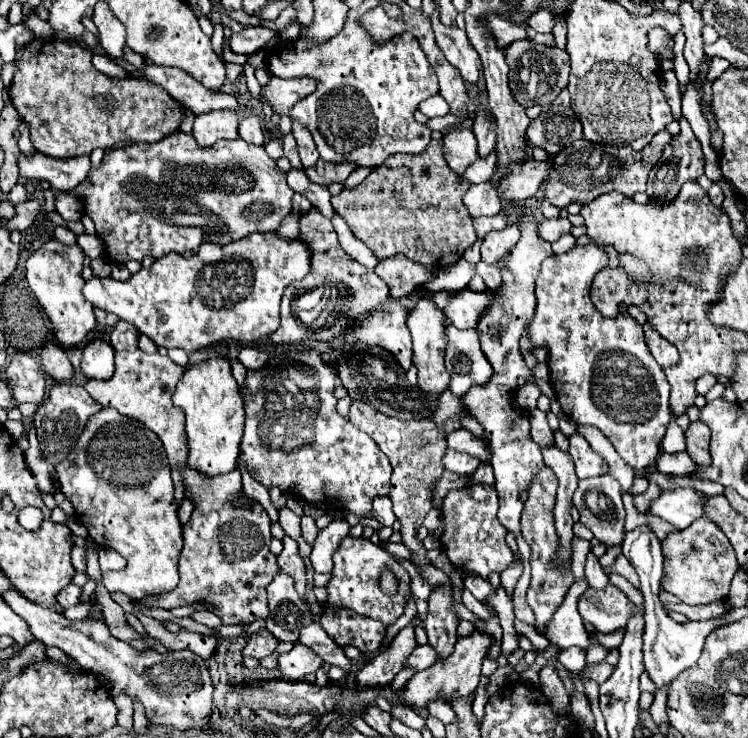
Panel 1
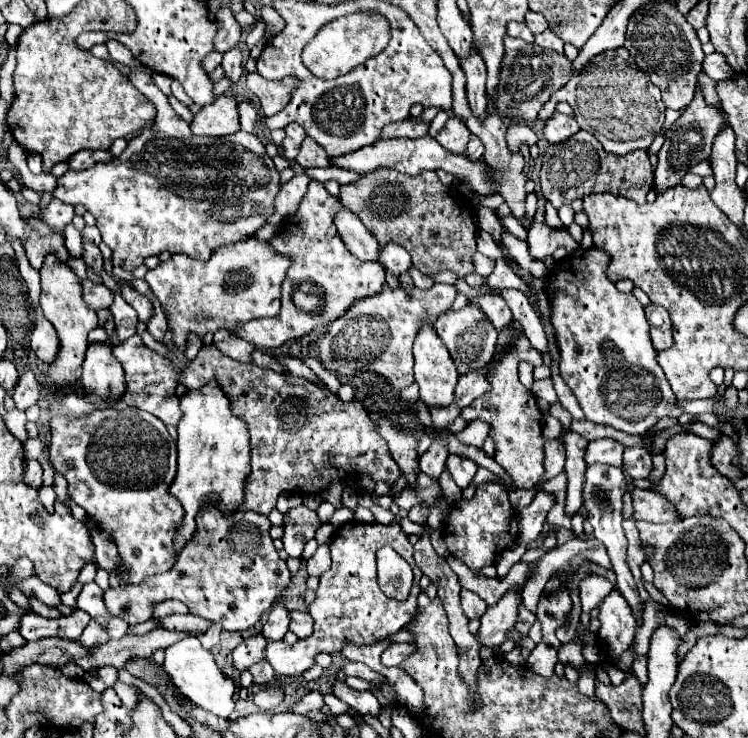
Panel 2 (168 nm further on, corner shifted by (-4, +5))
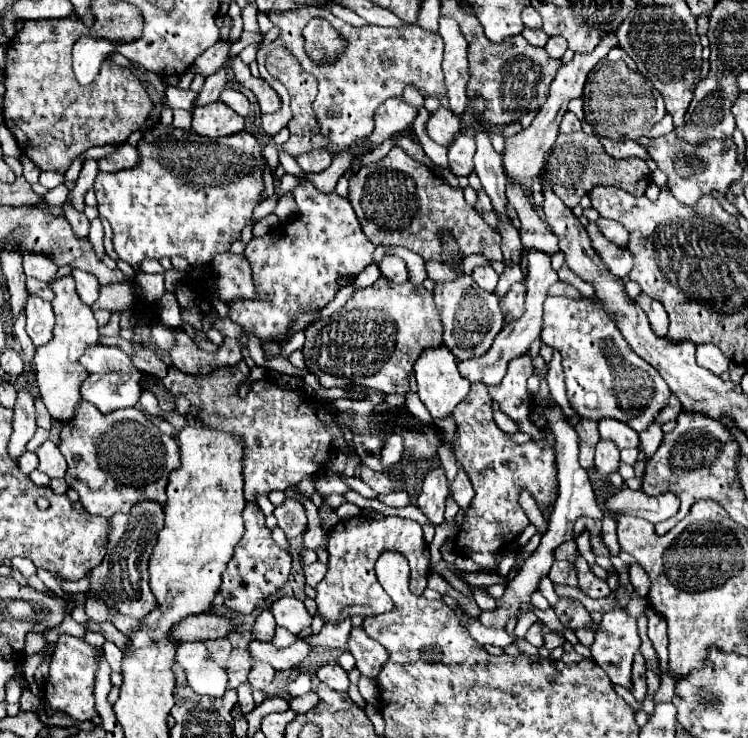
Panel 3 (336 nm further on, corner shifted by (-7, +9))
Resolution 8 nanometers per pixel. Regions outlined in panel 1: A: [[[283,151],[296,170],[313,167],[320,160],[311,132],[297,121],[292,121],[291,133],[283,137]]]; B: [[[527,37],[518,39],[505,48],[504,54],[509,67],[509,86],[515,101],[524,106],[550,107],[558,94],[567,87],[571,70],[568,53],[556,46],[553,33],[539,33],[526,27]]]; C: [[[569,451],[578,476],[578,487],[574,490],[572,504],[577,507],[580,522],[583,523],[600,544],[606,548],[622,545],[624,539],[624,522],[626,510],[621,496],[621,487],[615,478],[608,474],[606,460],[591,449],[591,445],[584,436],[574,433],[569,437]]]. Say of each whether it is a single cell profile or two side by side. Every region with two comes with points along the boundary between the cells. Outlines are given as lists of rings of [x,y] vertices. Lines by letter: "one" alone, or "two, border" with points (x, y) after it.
A: two, border (292, 133), (300, 162), (304, 168)
B: two, border (527, 38), (539, 43), (555, 45)
C: two, border (607, 473), (592, 476), (578, 479)

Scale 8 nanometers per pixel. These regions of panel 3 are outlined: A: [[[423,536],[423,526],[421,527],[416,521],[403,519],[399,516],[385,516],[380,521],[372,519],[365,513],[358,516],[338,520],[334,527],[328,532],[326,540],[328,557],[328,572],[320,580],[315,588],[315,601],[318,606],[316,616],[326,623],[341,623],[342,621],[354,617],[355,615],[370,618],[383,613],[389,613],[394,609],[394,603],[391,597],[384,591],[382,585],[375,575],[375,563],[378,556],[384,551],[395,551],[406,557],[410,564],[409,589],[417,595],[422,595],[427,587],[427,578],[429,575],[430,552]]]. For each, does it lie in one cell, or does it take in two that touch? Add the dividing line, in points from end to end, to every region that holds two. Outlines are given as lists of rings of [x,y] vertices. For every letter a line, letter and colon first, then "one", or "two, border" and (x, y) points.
A: one

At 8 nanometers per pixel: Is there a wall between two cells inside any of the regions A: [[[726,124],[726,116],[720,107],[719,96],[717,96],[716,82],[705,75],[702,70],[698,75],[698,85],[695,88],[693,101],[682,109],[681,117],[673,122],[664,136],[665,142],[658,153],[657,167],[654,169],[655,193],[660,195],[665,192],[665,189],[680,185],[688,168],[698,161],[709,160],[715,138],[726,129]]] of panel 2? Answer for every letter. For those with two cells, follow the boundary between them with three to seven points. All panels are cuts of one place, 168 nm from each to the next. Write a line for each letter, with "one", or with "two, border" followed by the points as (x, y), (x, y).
A: two, border (699, 83), (702, 95), (711, 103), (719, 104)

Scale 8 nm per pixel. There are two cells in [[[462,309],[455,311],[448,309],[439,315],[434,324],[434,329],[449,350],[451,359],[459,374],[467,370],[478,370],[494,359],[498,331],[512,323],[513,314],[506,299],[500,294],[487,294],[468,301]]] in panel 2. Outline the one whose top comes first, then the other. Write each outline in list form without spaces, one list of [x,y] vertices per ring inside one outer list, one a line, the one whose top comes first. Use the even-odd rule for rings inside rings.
[[[487,294],[479,296],[478,298],[471,299],[468,304],[477,306],[483,310],[483,314],[487,315],[488,320],[491,321],[495,330],[501,331],[506,325],[512,323],[513,314],[506,299],[500,294]]]
[[[468,304],[458,311],[448,309],[436,319],[434,329],[449,350],[459,374],[467,370],[482,369],[494,359],[498,330],[495,330],[487,315],[484,315],[483,310],[480,310],[479,307]]]

